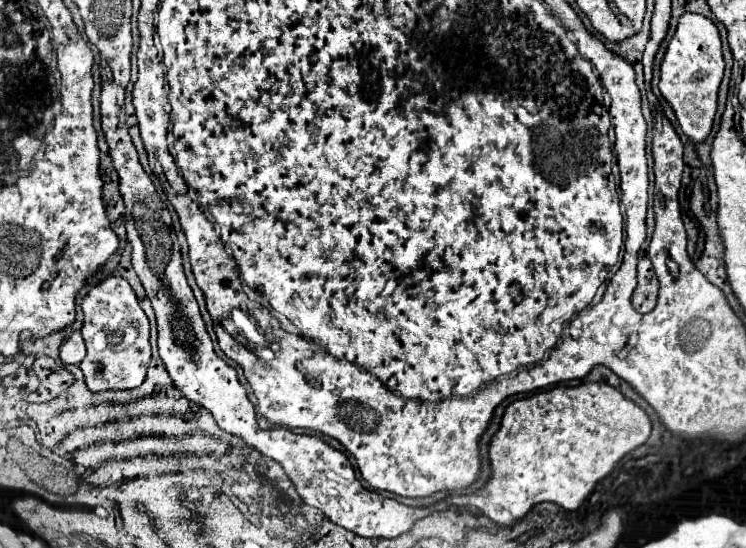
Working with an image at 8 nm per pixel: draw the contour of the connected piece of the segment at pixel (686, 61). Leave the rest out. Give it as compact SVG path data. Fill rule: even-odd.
M683 13L673 39L669 41L661 63L661 95L675 111L681 131L693 141L703 143L711 133L717 111L717 91L723 79L725 61L721 53L721 37L715 23L697 13Z

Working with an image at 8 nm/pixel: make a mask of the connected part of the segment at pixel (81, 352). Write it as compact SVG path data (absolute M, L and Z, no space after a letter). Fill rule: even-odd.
M73 333L69 339L63 341L61 347L61 361L63 363L71 363L71 365L79 365L85 359L85 341L81 337L81 333Z

